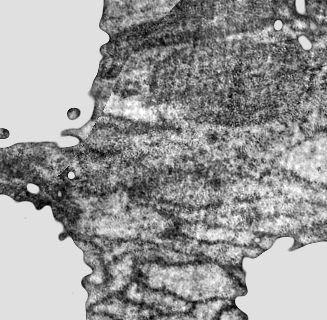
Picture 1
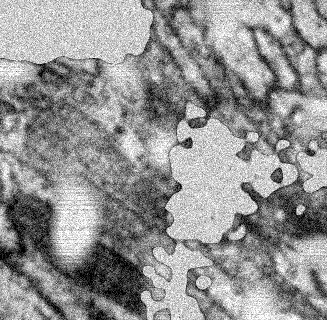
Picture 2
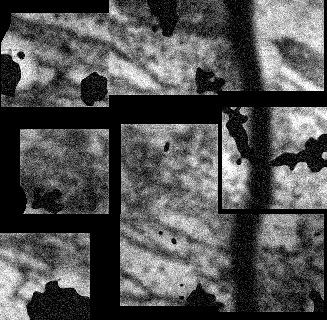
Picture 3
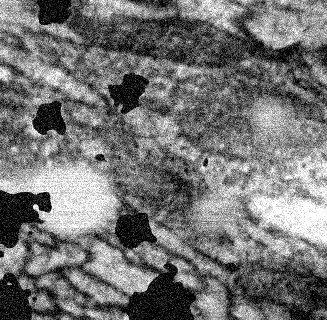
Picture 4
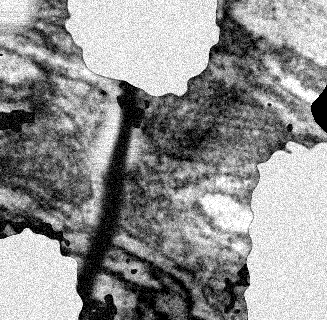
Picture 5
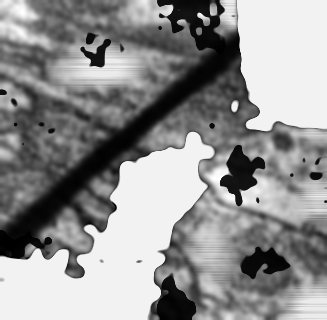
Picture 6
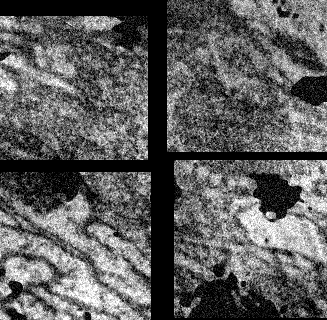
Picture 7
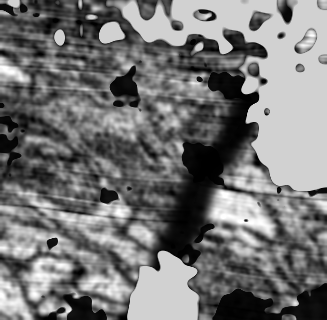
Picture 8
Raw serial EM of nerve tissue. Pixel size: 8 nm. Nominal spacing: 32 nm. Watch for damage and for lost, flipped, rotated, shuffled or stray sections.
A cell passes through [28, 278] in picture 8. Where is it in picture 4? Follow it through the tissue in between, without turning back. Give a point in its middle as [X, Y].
[44, 259]

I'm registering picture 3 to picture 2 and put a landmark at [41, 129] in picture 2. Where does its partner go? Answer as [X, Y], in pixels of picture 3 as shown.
[278, 137]

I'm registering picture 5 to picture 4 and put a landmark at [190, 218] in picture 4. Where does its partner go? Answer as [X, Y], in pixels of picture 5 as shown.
[150, 219]

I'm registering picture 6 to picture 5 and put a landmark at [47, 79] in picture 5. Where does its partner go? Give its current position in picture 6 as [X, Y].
[40, 109]

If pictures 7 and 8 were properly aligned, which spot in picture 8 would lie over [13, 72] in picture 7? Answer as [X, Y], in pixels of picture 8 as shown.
[28, 64]

